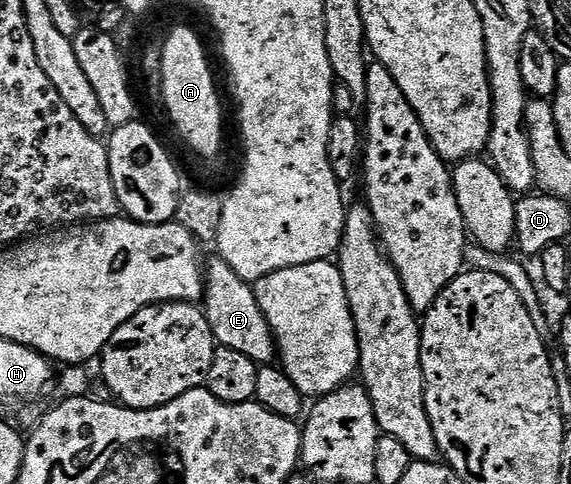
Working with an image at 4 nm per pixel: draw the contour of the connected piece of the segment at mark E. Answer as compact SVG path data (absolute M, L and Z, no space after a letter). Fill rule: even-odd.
M218 257L208 258L205 263L205 294L201 306L209 321L209 329L213 329L216 344L229 349L237 349L237 353L245 353L245 357L260 365L271 365L277 359L277 344L267 324L261 305L257 305L255 288L246 283L225 260Z

